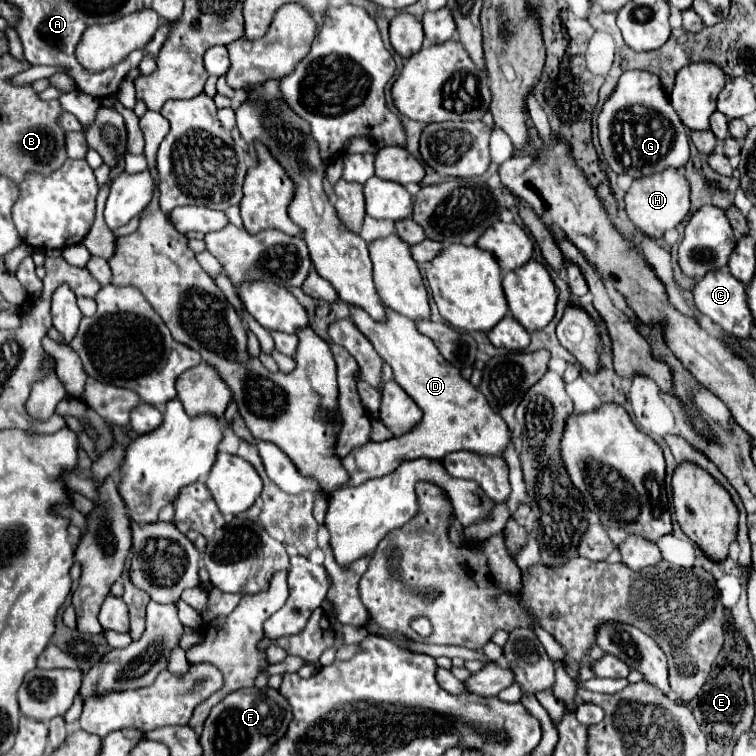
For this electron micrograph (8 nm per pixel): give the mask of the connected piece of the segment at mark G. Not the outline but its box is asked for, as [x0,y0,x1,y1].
[598,70,688,178]

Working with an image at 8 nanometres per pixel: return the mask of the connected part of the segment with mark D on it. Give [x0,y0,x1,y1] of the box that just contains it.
[344,308,512,486]

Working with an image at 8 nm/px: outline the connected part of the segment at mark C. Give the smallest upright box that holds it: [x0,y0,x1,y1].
[692,272,754,338]

